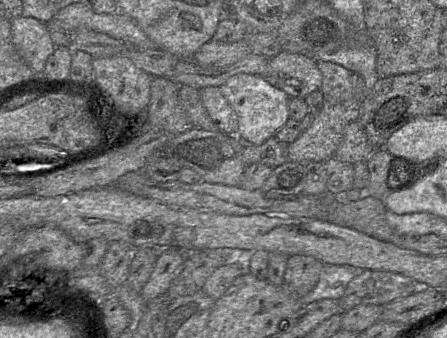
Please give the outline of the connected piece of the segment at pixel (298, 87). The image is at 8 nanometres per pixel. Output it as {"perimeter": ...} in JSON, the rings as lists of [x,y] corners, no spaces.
{"perimeter":[[[288,51],[269,58],[262,77],[291,98],[305,98],[322,84],[321,71],[312,56]]]}

